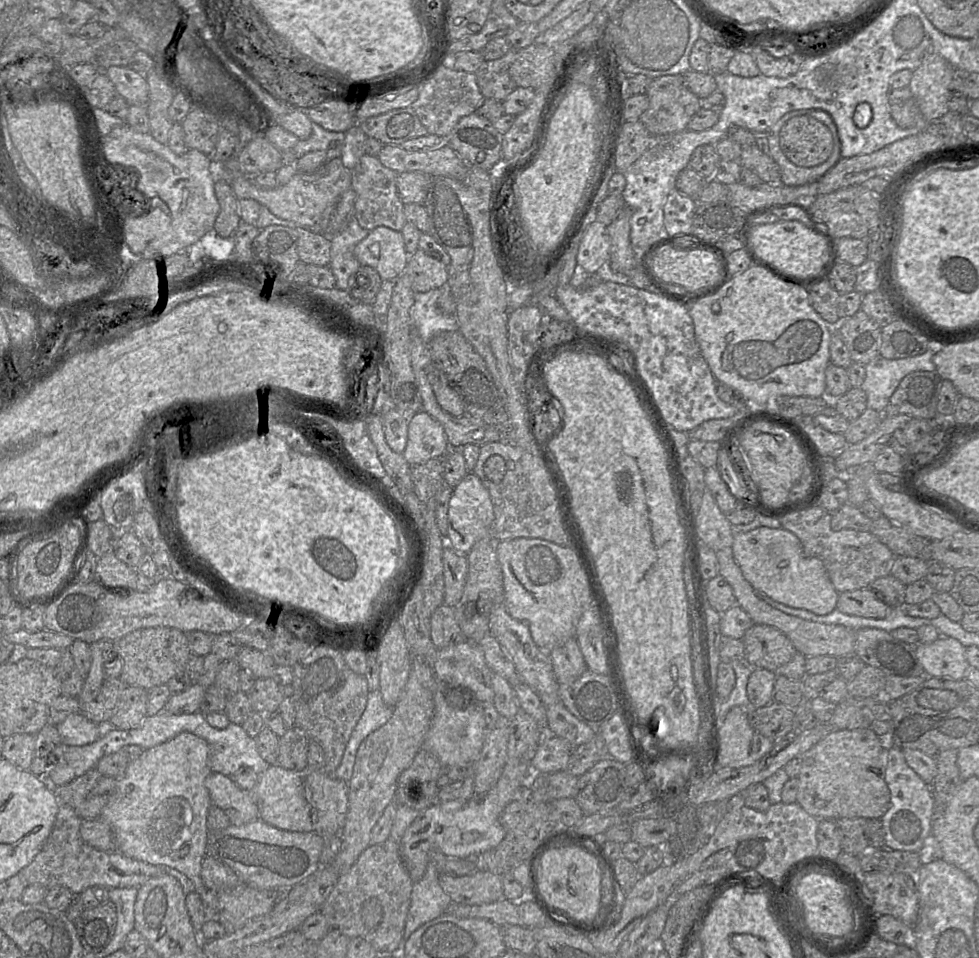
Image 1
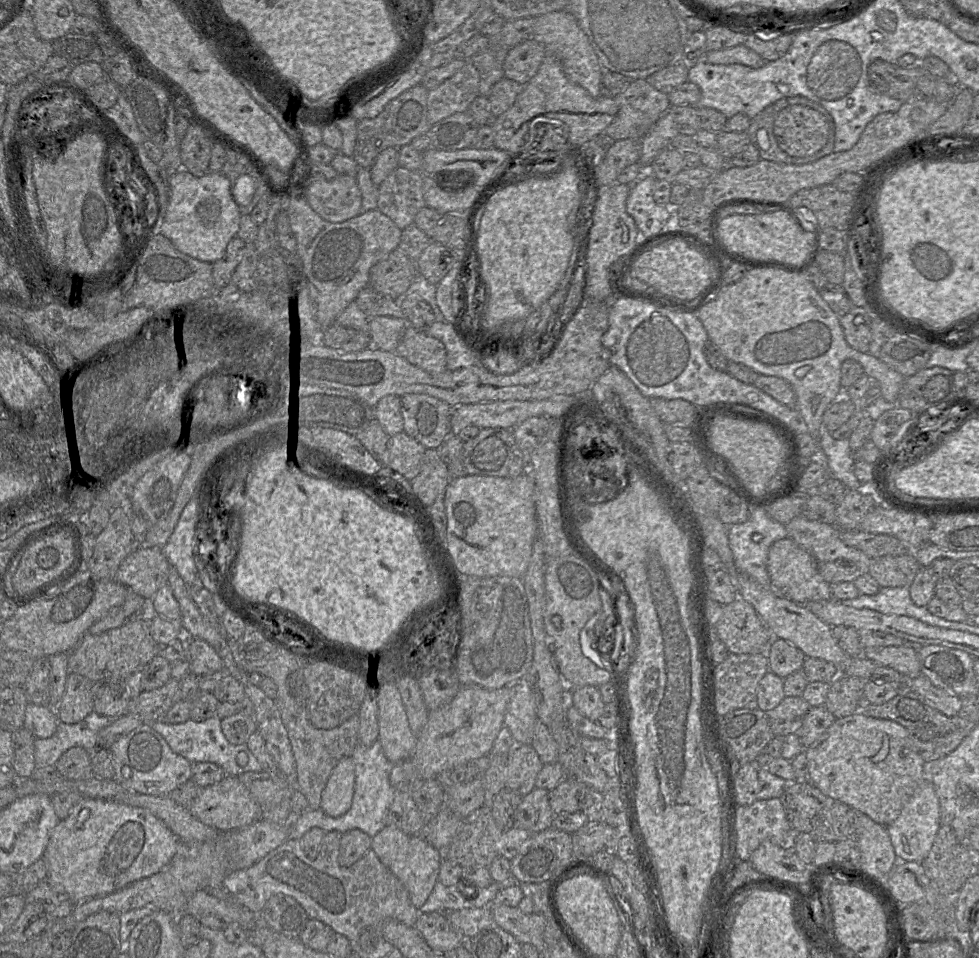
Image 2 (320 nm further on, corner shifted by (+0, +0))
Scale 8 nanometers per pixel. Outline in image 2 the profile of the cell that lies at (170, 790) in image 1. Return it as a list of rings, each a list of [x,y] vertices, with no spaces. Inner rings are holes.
[[[82,797],[67,818],[52,831],[43,853],[47,881],[74,904],[103,897],[165,869],[180,852],[180,841],[174,833],[148,810],[114,801]]]

